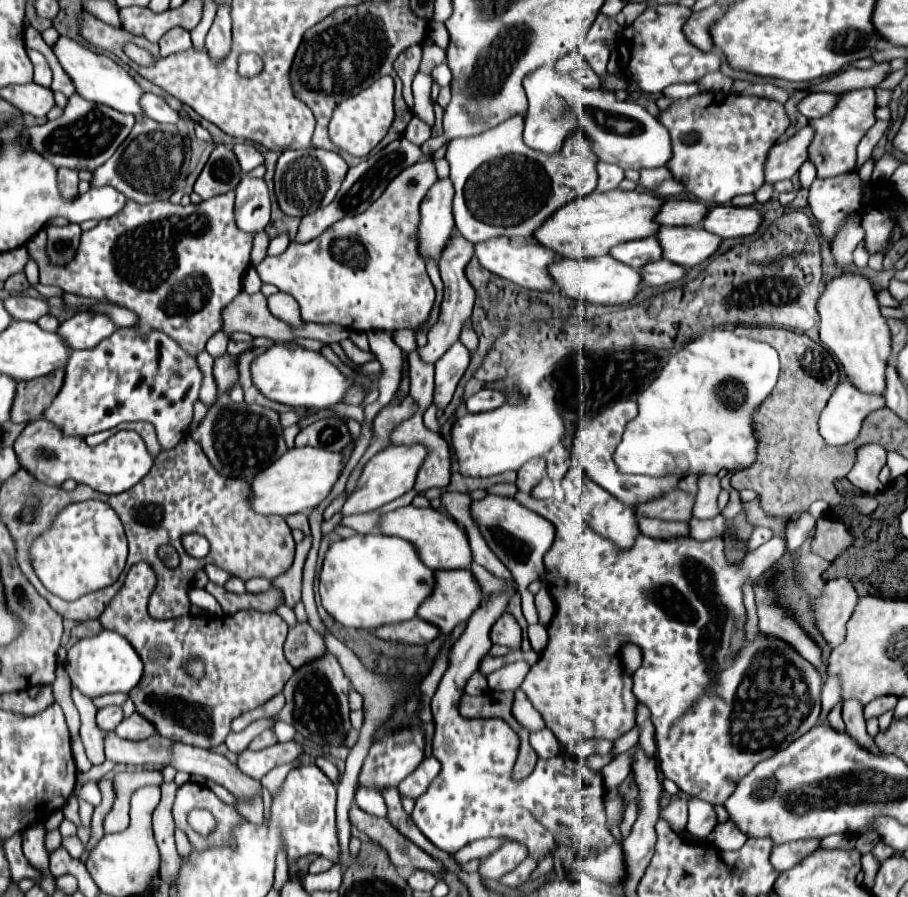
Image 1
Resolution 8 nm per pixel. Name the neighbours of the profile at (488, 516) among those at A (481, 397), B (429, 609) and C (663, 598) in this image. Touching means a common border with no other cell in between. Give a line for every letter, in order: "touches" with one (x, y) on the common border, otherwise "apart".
A: apart
B: apart
C: touches (548, 521)

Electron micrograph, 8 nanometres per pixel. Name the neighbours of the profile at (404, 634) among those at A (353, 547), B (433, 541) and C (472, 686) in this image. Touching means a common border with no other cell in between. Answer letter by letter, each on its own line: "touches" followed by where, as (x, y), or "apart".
A: touches (394, 623)
B: apart
C: apart

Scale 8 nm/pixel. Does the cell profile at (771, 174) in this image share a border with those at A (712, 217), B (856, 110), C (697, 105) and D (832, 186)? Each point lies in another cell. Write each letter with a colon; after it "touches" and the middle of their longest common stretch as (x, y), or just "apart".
A: apart
B: touches (812, 139)
C: touches (766, 160)
D: apart

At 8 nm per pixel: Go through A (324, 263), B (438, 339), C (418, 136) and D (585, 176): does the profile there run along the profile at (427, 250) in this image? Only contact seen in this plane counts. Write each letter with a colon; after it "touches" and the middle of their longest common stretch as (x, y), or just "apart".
A: touches (419, 222)
B: touches (445, 245)
C: apart
D: touches (452, 204)

